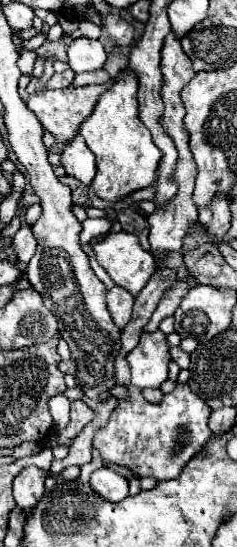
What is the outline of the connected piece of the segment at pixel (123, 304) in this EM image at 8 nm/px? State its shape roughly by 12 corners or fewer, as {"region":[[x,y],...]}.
{"region":[[114,286],[106,292],[114,324],[124,328],[132,316],[134,296]]}

